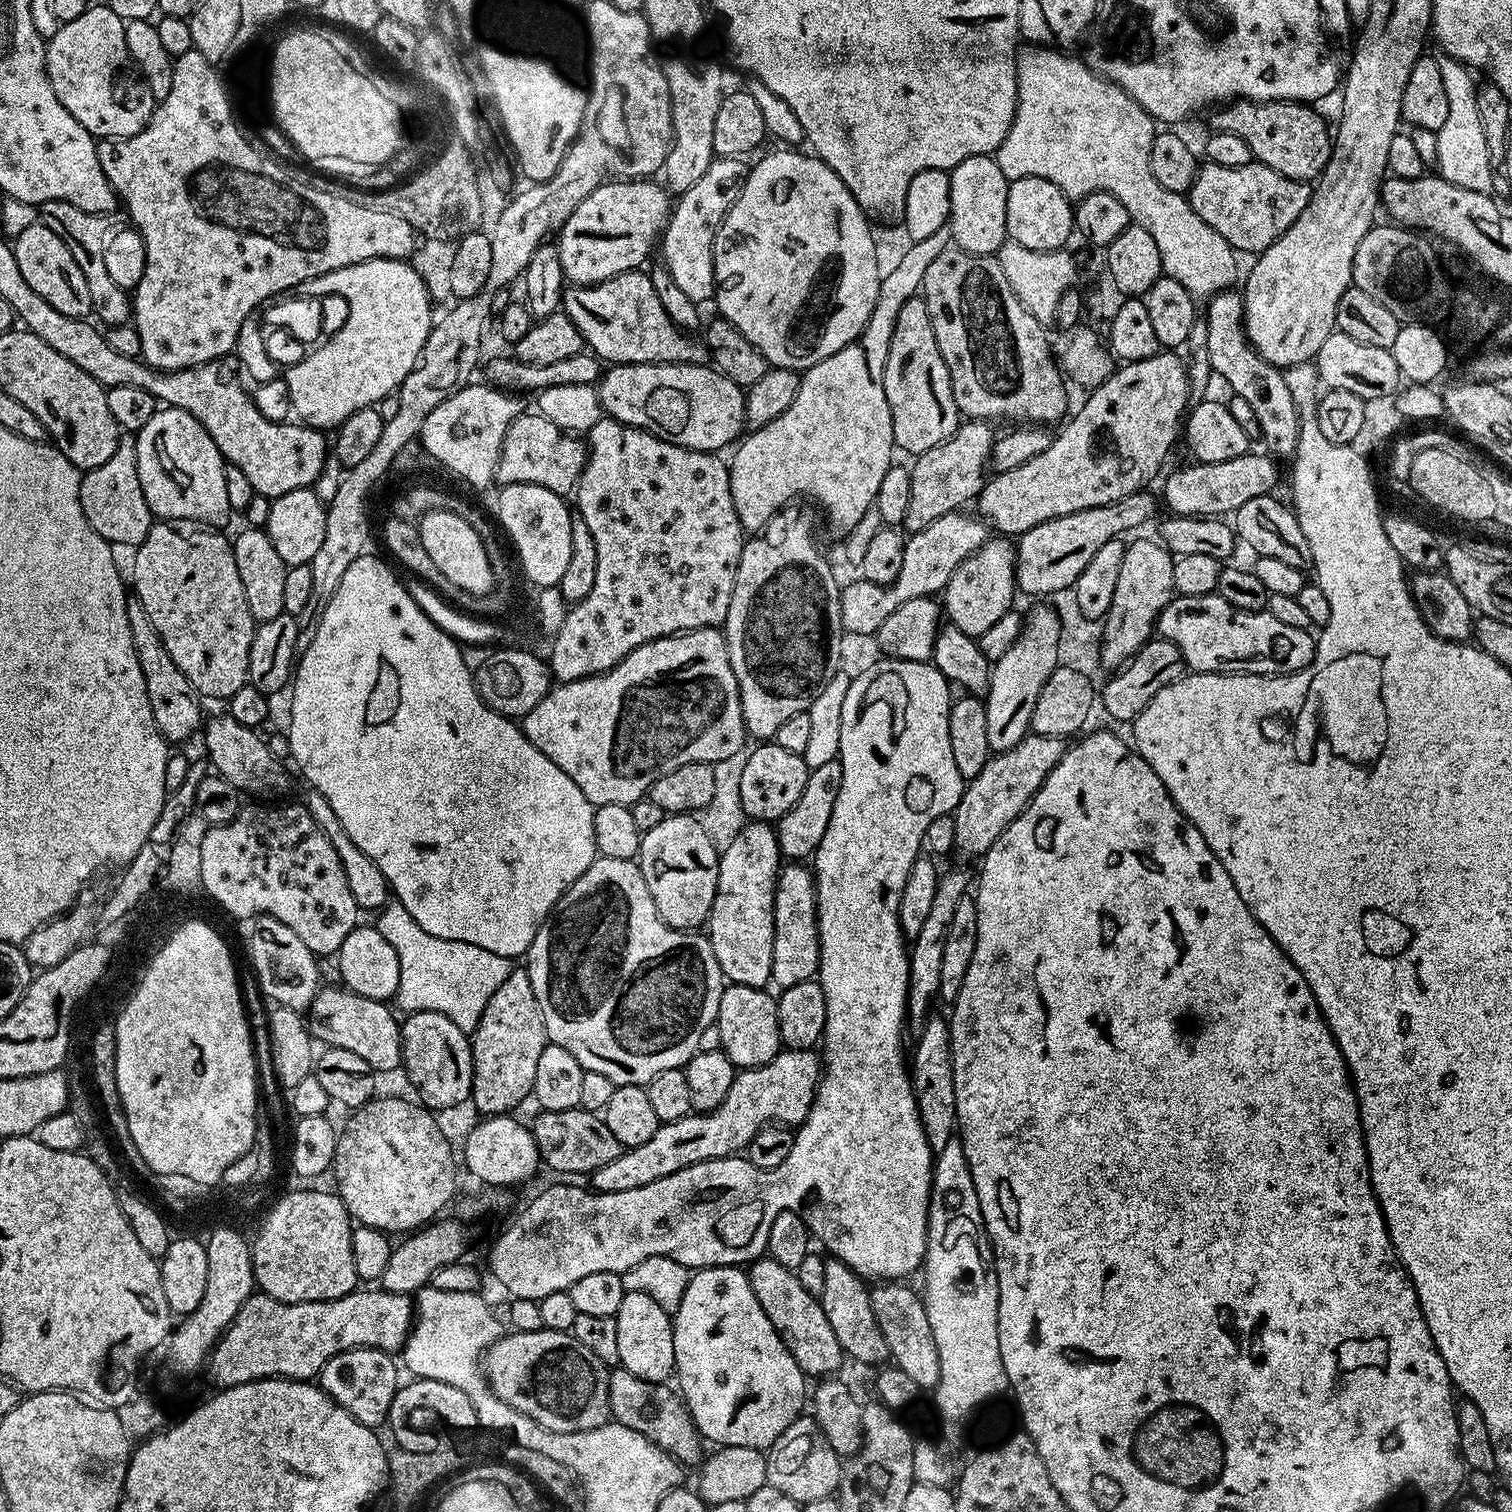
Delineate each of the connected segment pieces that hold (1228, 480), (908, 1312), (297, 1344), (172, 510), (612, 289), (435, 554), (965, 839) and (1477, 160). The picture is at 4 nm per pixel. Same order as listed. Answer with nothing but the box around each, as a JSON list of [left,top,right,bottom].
[[1163,450,1277,518],[870,1282,942,1390],[210,1290,413,1389],[135,406,233,526],[562,270,705,365],[418,509,492,595],[954,734,1066,857],[1434,55,1494,193]]

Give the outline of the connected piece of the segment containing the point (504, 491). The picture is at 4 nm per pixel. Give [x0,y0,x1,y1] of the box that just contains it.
[496,484,573,589]

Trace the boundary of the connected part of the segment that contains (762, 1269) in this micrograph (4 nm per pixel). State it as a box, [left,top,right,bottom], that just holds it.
[746,1258,846,1378]

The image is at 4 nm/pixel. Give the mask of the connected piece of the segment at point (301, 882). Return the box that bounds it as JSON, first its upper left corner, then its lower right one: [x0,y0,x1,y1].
[199,802,358,958]

